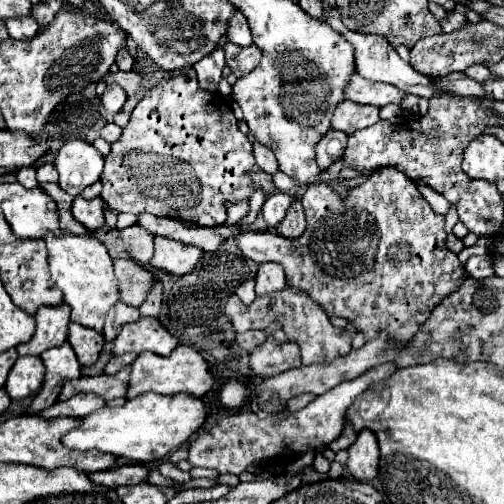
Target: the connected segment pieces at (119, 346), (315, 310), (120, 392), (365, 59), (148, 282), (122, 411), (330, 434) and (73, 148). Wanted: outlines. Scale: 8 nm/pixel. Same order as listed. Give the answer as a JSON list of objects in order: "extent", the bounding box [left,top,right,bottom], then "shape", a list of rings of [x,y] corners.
[{"extent":[114,318,178,356],"shape":[[[140,318],[138,322],[130,322],[122,326],[122,332],[114,340],[114,354],[142,354],[146,350],[168,356],[178,346],[178,338],[174,338],[156,318]]]},{"extent":[224,288,352,364],"shape":[[[284,288],[282,292],[274,292],[270,296],[264,298],[256,298],[252,306],[244,306],[240,302],[240,298],[236,294],[232,294],[228,298],[228,304],[224,306],[226,316],[230,316],[234,328],[238,332],[248,332],[248,330],[264,330],[270,322],[280,322],[284,328],[284,334],[298,342],[300,350],[302,350],[302,364],[316,364],[316,362],[328,362],[334,360],[338,356],[346,356],[350,352],[350,342],[352,338],[334,328],[326,316],[326,312],[314,304],[314,300],[310,300],[306,294],[294,292],[288,288]]]},{"extent":[58,366,132,402],"shape":[[[124,366],[118,374],[112,374],[112,376],[100,374],[94,378],[78,378],[74,382],[66,382],[58,400],[68,400],[82,392],[94,392],[94,394],[102,396],[106,402],[114,400],[114,398],[126,398],[130,370],[132,370],[130,366]]]},{"extent":[328,8,448,100],"shape":[[[338,8],[330,10],[328,24],[336,32],[340,32],[354,46],[354,52],[356,52],[356,72],[360,76],[366,76],[368,80],[374,80],[374,82],[386,82],[386,84],[398,86],[400,90],[404,90],[408,94],[416,94],[416,96],[422,96],[422,98],[428,98],[428,100],[436,98],[436,96],[442,96],[442,94],[448,94],[446,90],[434,86],[434,82],[428,76],[414,72],[414,68],[410,68],[410,64],[404,62],[398,56],[398,52],[388,44],[386,38],[382,38],[382,36],[370,36],[370,34],[360,34],[360,32],[346,32],[346,28],[342,28],[342,20],[340,20]]]},{"extent":[114,260,156,306],"shape":[[[114,260],[114,270],[120,286],[120,300],[130,306],[140,306],[156,282],[156,274],[136,260]]]},{"extent":[66,394,206,464],"shape":[[[142,394],[126,400],[120,408],[100,408],[82,420],[82,428],[66,434],[68,448],[86,452],[100,450],[110,452],[120,458],[128,458],[140,464],[150,464],[162,460],[166,454],[180,448],[188,438],[202,428],[206,420],[206,408],[200,398],[192,394]]]},{"extent":[188,362,396,474],"shape":[[[394,362],[378,364],[376,368],[366,370],[362,376],[354,380],[346,380],[332,388],[330,392],[324,392],[318,396],[314,402],[310,402],[306,408],[300,412],[290,414],[286,420],[280,420],[278,416],[270,416],[260,420],[252,412],[240,412],[240,414],[230,414],[218,422],[208,434],[200,434],[192,444],[190,444],[190,458],[188,462],[192,466],[204,466],[204,468],[216,468],[220,474],[242,474],[250,464],[262,460],[262,458],[272,458],[280,456],[286,450],[302,454],[306,452],[308,446],[322,446],[330,444],[336,440],[344,428],[344,418],[346,410],[350,404],[370,386],[376,382],[386,380],[392,372],[396,370]]]},{"extent":[56,140,104,196],"shape":[[[72,140],[64,144],[56,154],[56,170],[60,174],[60,186],[70,196],[78,196],[86,186],[100,180],[104,156],[88,142]]]}]

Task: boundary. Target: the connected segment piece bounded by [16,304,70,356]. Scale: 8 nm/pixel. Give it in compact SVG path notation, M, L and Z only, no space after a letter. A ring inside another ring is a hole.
M60 304L58 308L40 308L36 312L36 334L30 342L20 344L16 350L20 356L40 356L44 350L60 346L68 340L70 306Z

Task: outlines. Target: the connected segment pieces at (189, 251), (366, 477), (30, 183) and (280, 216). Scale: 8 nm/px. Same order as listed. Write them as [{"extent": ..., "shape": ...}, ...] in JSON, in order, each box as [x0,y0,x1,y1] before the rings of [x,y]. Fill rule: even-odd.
[{"extent":[150,236,202,276],"shape":[[[156,236],[156,250],[150,264],[158,270],[184,276],[194,270],[200,258],[202,258],[202,250],[198,246],[190,246],[178,240]]]},{"extent":[346,430,378,482],"shape":[[[362,430],[356,442],[348,448],[348,462],[346,468],[350,470],[352,478],[358,482],[372,482],[378,476],[378,442],[374,432]]]},{"extent":[16,166,38,188],"shape":[[[30,166],[30,168],[20,168],[18,170],[18,174],[16,174],[16,178],[18,178],[18,182],[24,186],[24,188],[34,188],[34,186],[38,186],[38,182],[36,182],[36,170]]]},{"extent":[262,192,294,228],"shape":[[[284,192],[270,194],[262,206],[262,216],[264,216],[266,224],[276,228],[284,220],[292,202],[294,202],[294,196],[290,196],[290,194],[284,194]]]}]

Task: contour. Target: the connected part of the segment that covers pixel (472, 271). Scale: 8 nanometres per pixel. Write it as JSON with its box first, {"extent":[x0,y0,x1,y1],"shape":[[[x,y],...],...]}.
{"extent":[465,255,495,280],"shape":[[[489,255],[470,257],[465,264],[465,270],[470,277],[476,280],[484,280],[495,275],[493,262]]]}

